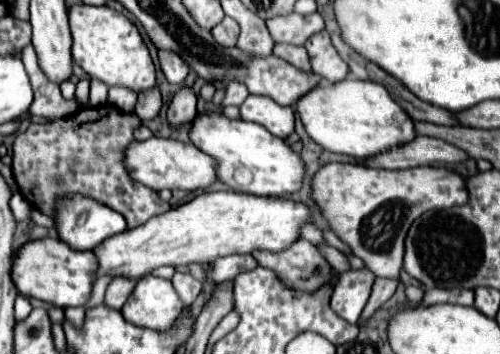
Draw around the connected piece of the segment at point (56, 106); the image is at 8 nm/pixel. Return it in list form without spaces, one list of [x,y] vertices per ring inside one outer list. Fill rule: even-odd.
[[[27,45],[21,51],[21,61],[31,77],[31,85],[34,91],[34,100],[29,107],[29,115],[31,117],[45,117],[45,119],[59,119],[59,117],[67,117],[73,115],[77,111],[77,101],[65,101],[59,85],[51,83],[51,79],[47,79],[47,75],[43,73],[43,69],[39,67],[37,61],[37,53],[33,49],[33,45]]]

